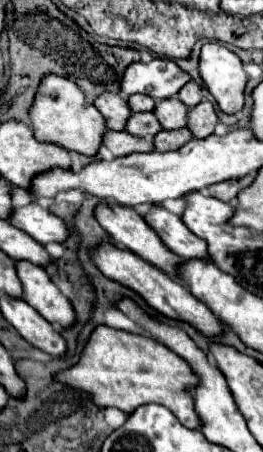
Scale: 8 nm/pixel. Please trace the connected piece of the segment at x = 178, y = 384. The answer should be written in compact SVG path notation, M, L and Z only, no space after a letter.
M105 324L95 326L81 352L79 362L57 372L55 380L89 394L91 400L103 408L115 406L129 414L137 406L153 402L169 408L183 426L199 426L193 398L185 392L189 384L197 384L197 378L191 372L189 364L161 342L141 334L109 328Z

